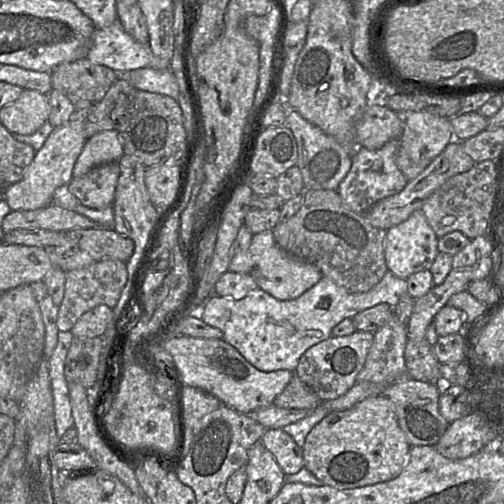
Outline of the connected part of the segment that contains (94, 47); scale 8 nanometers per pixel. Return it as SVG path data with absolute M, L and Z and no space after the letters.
M119 20L109 27L95 29L85 59L109 67L118 74L144 67L157 68L161 64L161 59L154 56L148 44L137 42L125 31Z

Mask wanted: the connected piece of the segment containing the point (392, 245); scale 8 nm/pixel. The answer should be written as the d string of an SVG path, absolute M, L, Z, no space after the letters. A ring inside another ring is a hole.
M421 209L415 210L409 218L386 230L384 255L386 265L396 277L407 279L412 274L429 270L438 255L438 237L429 226Z

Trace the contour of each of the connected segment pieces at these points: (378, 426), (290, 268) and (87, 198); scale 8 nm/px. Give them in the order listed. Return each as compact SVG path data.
M382 395L367 397L353 407L330 412L305 438L303 465L322 484L352 489L389 481L404 469L411 445L400 429L392 402Z
M272 230L253 235L248 248L234 255L228 268L231 272L250 275L258 288L281 301L298 298L323 277L316 266L297 259L280 248L275 242Z
M118 161L106 163L72 178L68 187L83 206L101 209L112 206L119 175Z

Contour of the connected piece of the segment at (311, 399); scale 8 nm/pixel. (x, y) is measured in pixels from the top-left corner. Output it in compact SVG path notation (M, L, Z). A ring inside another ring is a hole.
M293 373L290 382L272 404L280 408L313 410L321 403L318 395Z

